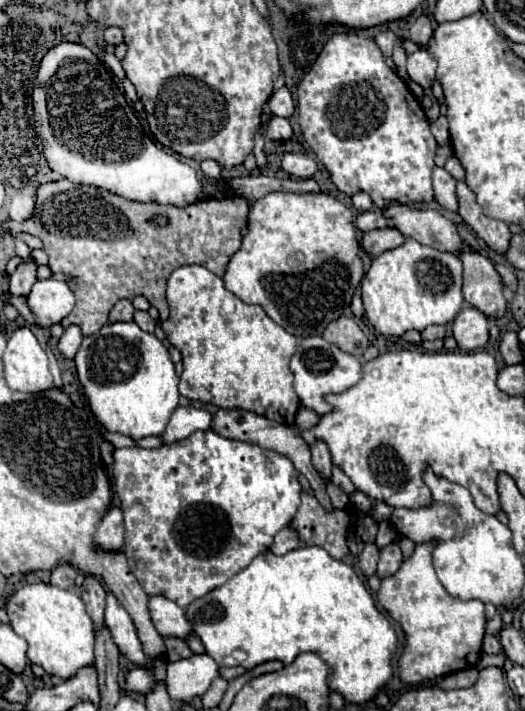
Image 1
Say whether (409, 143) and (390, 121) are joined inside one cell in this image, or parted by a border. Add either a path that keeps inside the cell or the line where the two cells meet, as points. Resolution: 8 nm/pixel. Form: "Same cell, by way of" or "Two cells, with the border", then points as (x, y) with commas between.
Same cell, by way of (401, 149)

